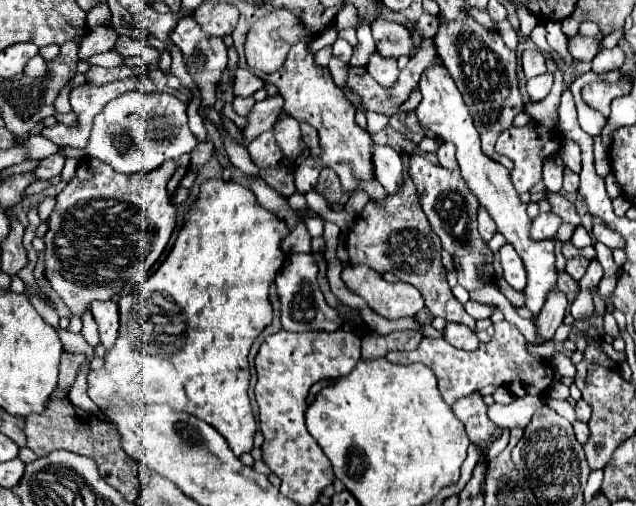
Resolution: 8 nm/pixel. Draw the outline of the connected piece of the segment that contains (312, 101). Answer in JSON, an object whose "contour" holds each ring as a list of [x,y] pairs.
{"contour":[[[310,39],[296,43],[288,53],[286,63],[278,71],[270,75],[262,75],[262,79],[266,83],[276,85],[280,95],[284,95],[284,101],[286,101],[284,111],[288,115],[292,115],[298,121],[306,121],[318,129],[322,155],[320,159],[304,159],[296,167],[296,173],[294,173],[296,191],[304,195],[310,189],[314,189],[314,185],[318,183],[320,171],[324,167],[330,167],[338,173],[344,193],[352,195],[354,191],[360,189],[358,187],[360,181],[374,181],[374,163],[372,163],[374,143],[370,135],[354,123],[354,105],[334,85],[330,71],[314,65],[314,55],[308,51],[308,45],[310,45]]]}

